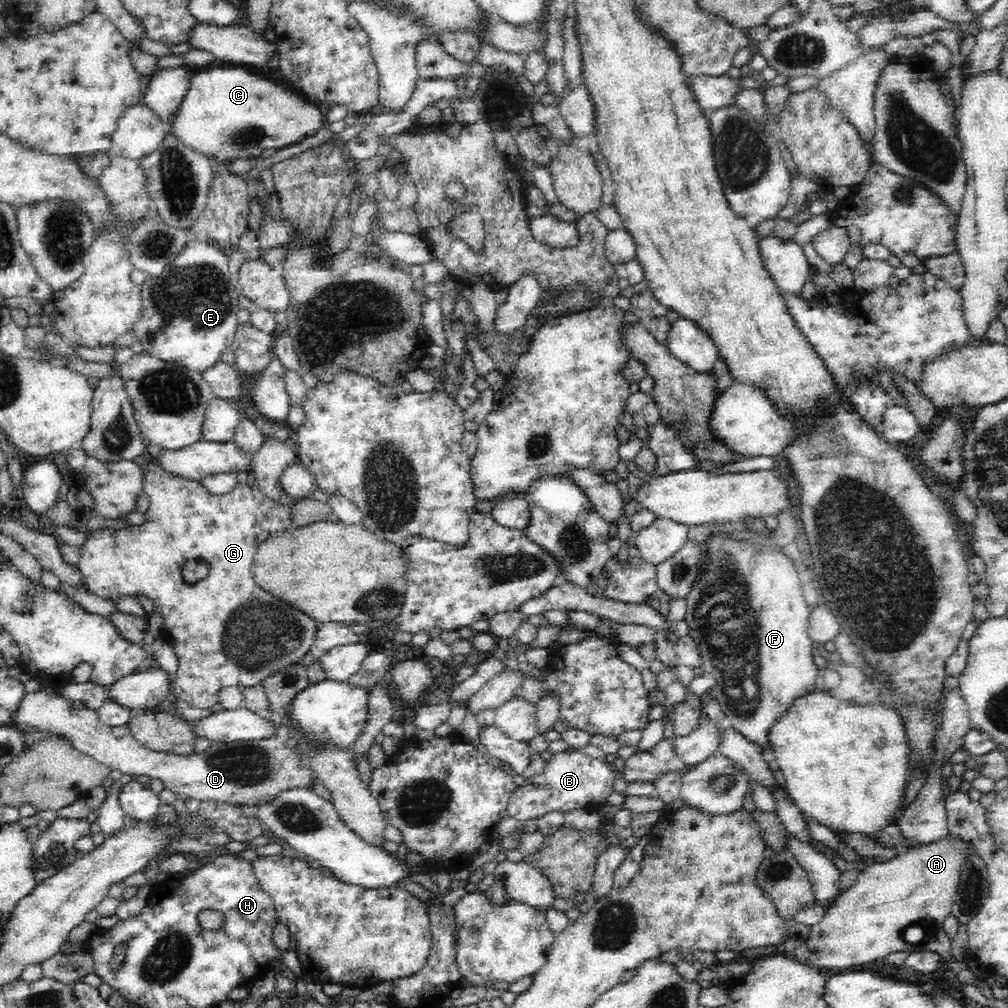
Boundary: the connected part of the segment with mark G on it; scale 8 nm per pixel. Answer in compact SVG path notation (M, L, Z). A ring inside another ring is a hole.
M154 462L146 466L143 491L149 496L144 523L118 530L104 528L89 532L79 548L77 567L86 590L100 598L146 596L154 602L154 611L162 622L160 634L170 640L178 657L171 698L183 700L191 708L210 709L220 702L220 692L226 688L261 687L272 676L300 665L304 656L315 649L319 622L306 616L306 612L294 604L278 600L254 579L254 556L260 546L258 536L260 532L277 534L293 529L289 506L266 498L255 483L236 484L232 492L222 496L210 494L199 480L170 474L160 463ZM192 559L207 562L209 572L206 578L190 584L184 581L182 568Z

